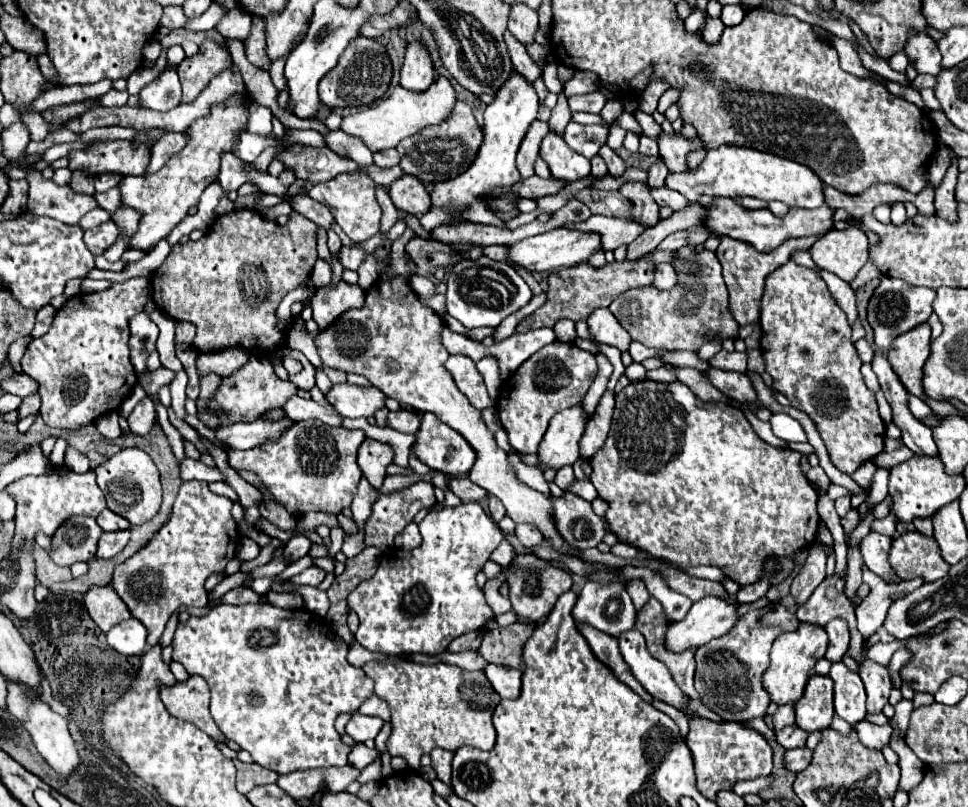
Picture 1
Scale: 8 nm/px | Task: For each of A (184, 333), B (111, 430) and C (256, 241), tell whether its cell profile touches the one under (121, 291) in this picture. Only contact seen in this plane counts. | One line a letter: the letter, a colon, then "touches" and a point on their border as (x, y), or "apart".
A: apart
B: touches (104, 414)
C: touches (151, 288)

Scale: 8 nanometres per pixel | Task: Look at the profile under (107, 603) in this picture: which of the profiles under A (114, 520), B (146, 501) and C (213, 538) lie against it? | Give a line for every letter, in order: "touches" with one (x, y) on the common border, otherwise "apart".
A: apart
B: apart
C: touches (121, 599)

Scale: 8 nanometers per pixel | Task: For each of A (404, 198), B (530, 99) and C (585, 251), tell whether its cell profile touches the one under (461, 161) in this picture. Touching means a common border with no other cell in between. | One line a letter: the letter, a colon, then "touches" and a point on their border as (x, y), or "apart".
A: touches (416, 178)
B: touches (468, 165)
C: apart

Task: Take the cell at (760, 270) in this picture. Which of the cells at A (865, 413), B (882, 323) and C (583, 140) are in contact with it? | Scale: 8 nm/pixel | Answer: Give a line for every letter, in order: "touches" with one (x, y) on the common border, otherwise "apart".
A: touches (763, 288)
B: apart
C: apart

